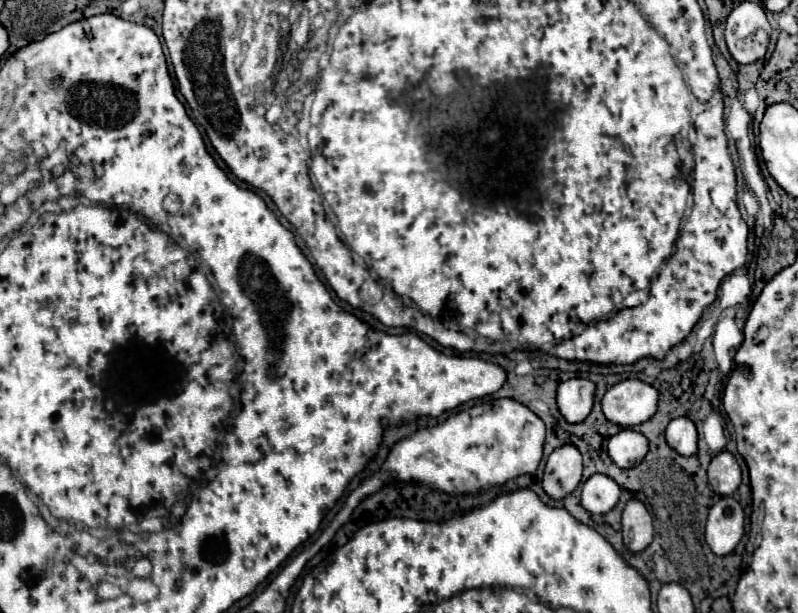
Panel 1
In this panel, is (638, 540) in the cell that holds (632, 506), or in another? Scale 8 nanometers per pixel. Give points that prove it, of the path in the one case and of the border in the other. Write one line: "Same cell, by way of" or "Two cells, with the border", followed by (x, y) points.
Same cell, by way of (639, 523)

